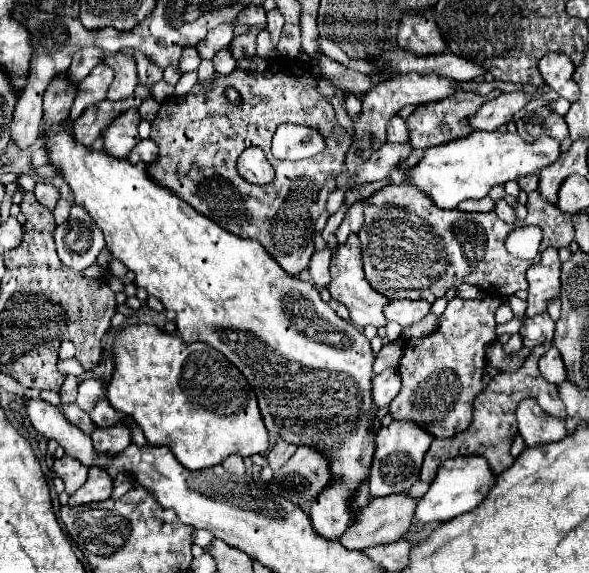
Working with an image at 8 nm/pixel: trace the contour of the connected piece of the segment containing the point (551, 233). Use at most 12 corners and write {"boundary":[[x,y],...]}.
{"boundary":[[529,193],[537,203],[523,219],[523,227],[543,231],[539,255],[547,247],[569,247],[573,241],[571,215]]}

